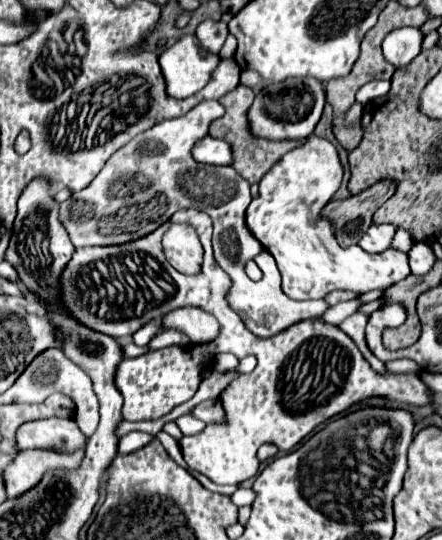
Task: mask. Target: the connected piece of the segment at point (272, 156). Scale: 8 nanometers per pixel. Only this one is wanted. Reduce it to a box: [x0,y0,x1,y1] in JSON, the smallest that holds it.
[209,85,293,185]

